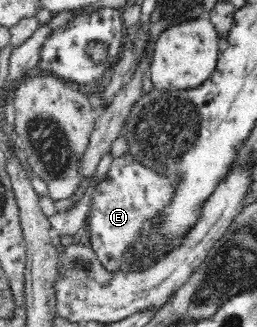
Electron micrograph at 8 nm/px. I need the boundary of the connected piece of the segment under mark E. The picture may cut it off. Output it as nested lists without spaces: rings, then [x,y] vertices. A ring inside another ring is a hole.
[[[124,154],[112,160],[90,208],[93,238],[91,248],[99,261],[104,264],[105,270],[115,272],[122,268],[120,261],[124,256],[126,245],[135,239],[137,230],[143,226],[143,220],[151,218],[159,208],[163,208],[163,204],[171,196],[171,190],[173,186],[169,179],[129,159],[129,155]]]

